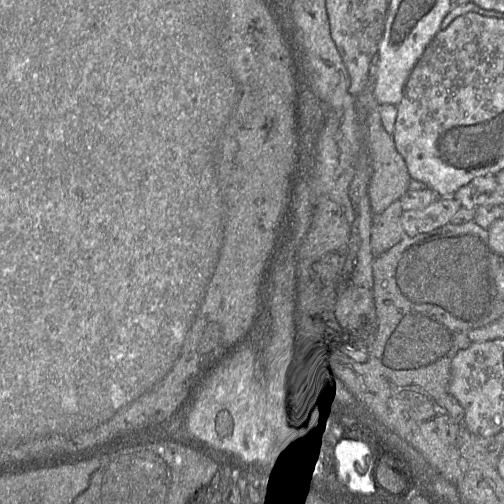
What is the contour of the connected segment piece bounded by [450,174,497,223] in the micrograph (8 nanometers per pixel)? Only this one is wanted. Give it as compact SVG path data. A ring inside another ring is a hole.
M486 174L476 177L469 183L461 186L453 195L460 201L461 206L454 214L452 223L463 223L473 220L478 205L482 204L496 189L496 174Z

